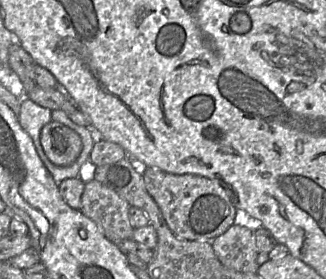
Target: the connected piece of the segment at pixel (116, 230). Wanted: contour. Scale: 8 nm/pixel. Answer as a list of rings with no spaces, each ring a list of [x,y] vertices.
[[[92,179],[85,183],[80,211],[94,221],[114,244],[132,237],[130,205],[114,190]]]

